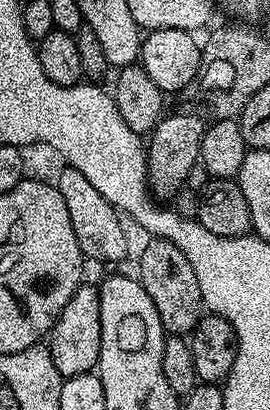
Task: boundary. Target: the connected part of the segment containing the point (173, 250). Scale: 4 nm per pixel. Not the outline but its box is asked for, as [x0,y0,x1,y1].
[140,237,206,336]

